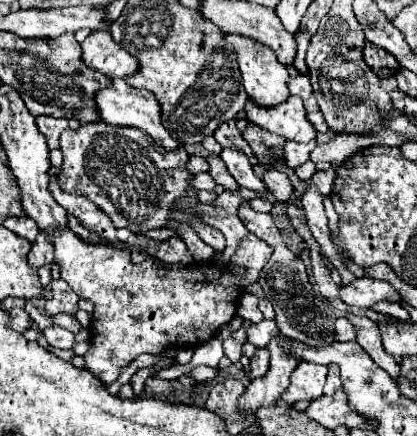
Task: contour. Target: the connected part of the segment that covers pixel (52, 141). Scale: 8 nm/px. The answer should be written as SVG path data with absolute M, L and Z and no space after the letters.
M41 115L35 119L39 131L45 135L49 149L57 149L59 147L59 135L63 133L63 129L67 129L67 119L55 119L55 117L47 117Z

